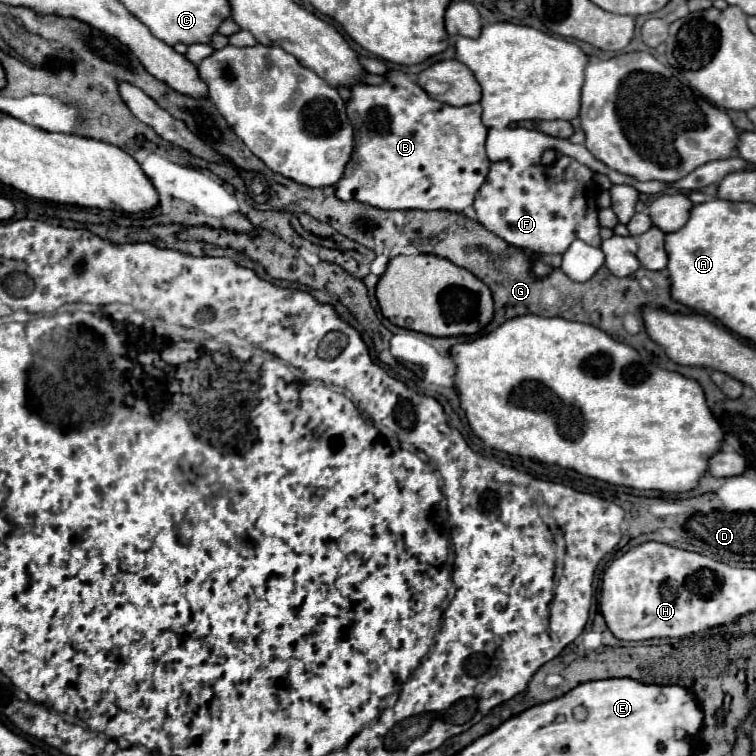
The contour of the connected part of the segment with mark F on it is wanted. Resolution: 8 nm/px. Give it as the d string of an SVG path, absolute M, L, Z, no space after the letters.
M560 154L554 164L520 164L512 158L490 162L488 176L480 186L474 198L476 220L502 240L512 246L530 250L534 254L564 254L574 240L584 240L590 246L600 248L600 224L598 224L598 208L596 208L596 192L598 186L594 182L594 172L580 164L578 160Z

